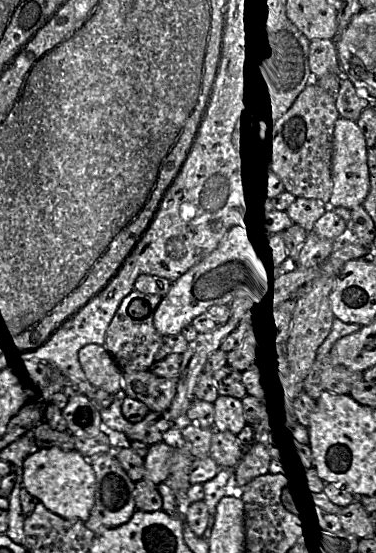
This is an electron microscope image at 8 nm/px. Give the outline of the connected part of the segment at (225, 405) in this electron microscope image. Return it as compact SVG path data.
M218 395L214 402L215 423L213 430L230 431L238 435L245 427L242 399L227 395Z

